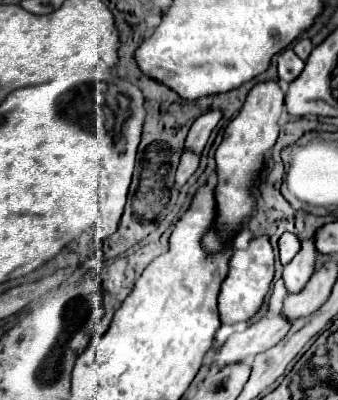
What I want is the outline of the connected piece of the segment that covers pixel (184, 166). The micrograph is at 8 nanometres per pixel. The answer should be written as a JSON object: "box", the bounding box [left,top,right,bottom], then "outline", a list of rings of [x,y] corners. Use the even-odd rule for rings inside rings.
{"box":[175,152,199,188],"outline":[[[185,152],[181,156],[181,162],[179,162],[177,172],[175,172],[175,186],[181,188],[189,180],[189,176],[197,170],[197,166],[199,166],[199,156],[195,156],[191,152]]]}

